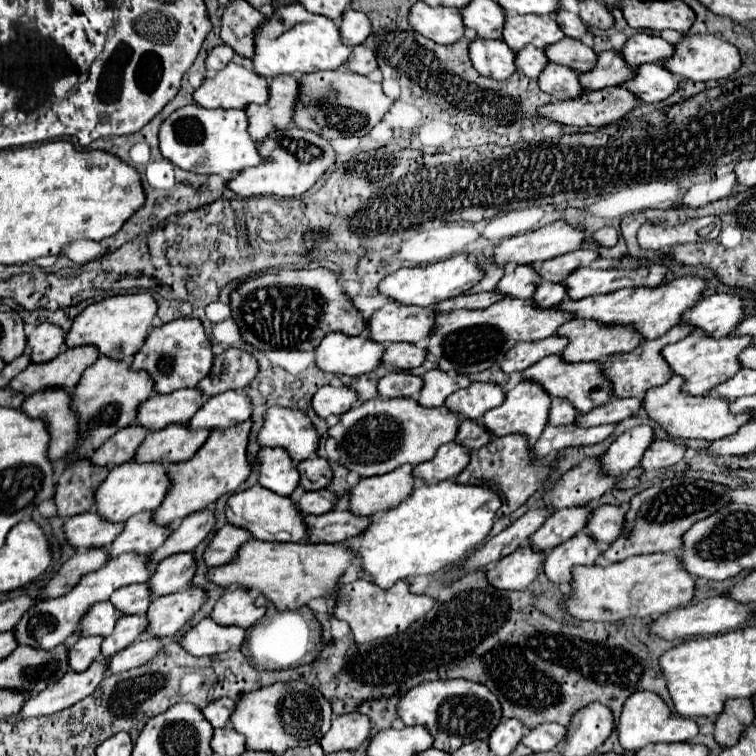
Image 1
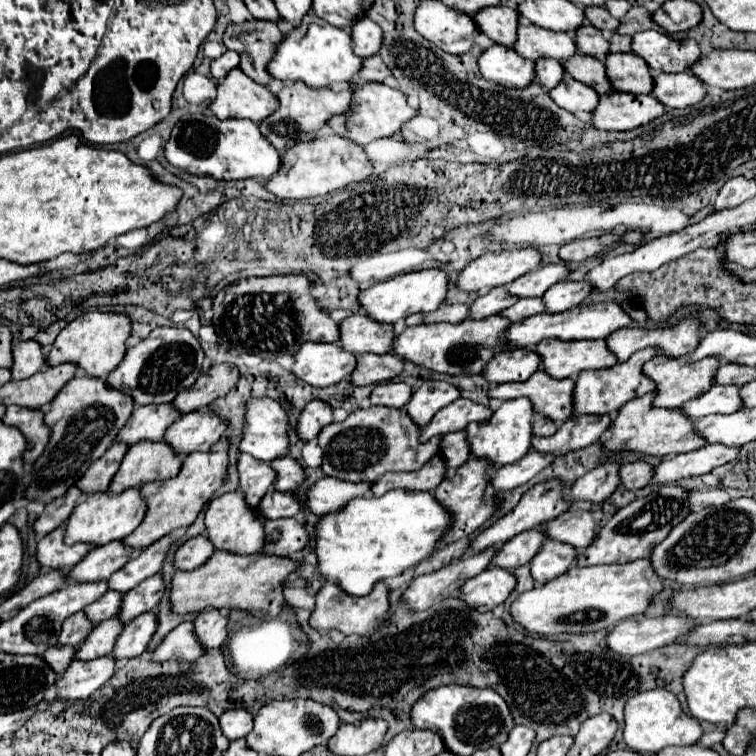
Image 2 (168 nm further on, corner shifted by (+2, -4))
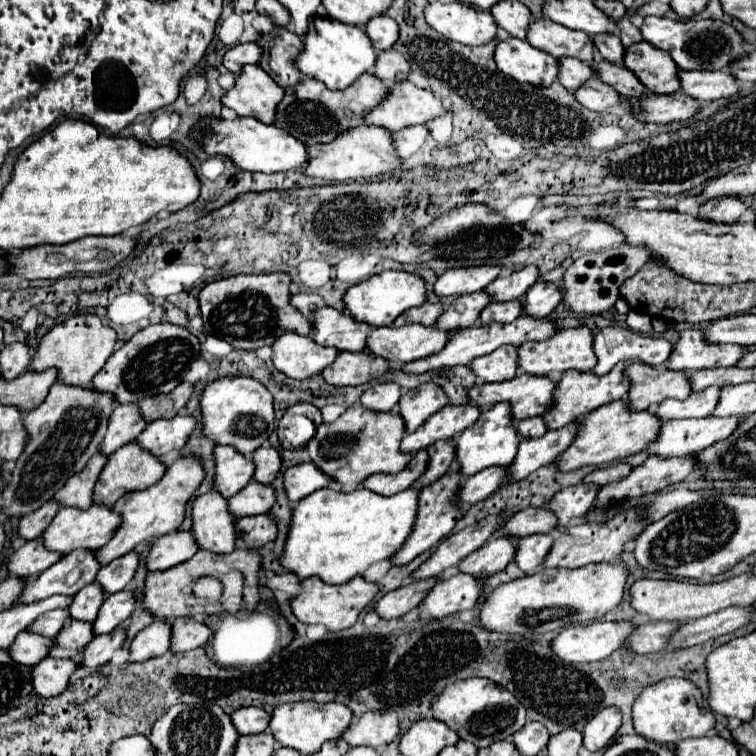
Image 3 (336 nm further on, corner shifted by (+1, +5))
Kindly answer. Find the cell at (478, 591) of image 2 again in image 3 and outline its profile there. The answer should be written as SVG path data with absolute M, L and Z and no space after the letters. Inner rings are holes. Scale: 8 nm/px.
M455 574L447 580L439 580L421 604L419 618L433 620L457 614L461 610L473 610L483 594L485 580L471 574Z

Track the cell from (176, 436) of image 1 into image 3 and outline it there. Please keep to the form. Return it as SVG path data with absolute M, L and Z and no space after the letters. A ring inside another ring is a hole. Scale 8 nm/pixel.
M135 442L125 444L109 456L109 462L103 468L103 476L99 476L99 482L95 486L95 502L103 502L107 506L113 506L123 494L127 494L131 490L149 488L151 484L159 482L159 478L163 478L165 470L167 470L167 466L159 458L155 458L149 450L141 448Z

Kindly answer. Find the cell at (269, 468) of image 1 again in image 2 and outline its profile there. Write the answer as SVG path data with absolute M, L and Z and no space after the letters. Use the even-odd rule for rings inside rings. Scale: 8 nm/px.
M240 453L238 457L238 479L240 479L240 491L246 495L246 503L250 507L256 507L264 493L272 489L272 483L276 481L276 473L266 461L252 459L252 455Z

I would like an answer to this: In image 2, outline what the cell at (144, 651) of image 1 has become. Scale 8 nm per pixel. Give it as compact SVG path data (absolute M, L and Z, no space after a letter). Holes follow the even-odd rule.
M112 657L92 659L92 661L72 661L70 667L58 677L56 699L78 701L88 699L98 687L102 687L116 669Z

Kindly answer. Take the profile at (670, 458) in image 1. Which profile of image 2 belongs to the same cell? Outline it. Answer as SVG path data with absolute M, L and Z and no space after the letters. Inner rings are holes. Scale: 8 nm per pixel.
M636 461L636 463L622 465L618 475L620 475L620 481L622 481L624 489L642 489L650 481L652 467L644 461Z

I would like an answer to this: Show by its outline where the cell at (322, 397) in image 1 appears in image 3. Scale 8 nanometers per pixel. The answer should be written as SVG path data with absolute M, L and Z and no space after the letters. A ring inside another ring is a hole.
M309 402L293 404L279 422L279 440L285 448L301 448L313 436L323 422L321 410Z

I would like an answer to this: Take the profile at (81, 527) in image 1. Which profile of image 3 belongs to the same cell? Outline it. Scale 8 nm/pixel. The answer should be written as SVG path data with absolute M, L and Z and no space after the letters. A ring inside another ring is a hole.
M41 538L29 540L25 542L11 558L9 558L9 574L13 576L23 576L23 578L35 578L39 576L43 570L47 570L51 564L55 564L57 560L61 560L63 554L47 550L43 546Z

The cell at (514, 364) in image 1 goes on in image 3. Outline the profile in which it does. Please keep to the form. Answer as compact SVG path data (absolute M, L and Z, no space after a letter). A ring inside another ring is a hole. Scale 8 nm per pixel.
M505 344L487 356L475 358L471 362L471 370L483 382L503 382L507 378L515 378L517 360L519 360L517 348L511 344Z

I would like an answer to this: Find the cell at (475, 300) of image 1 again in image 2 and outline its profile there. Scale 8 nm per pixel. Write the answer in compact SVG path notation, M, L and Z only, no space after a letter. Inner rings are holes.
M442 305L438 311L424 315L424 323L460 323L468 317L468 305Z

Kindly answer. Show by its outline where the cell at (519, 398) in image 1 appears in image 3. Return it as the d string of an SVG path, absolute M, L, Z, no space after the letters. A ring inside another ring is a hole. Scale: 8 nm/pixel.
M499 402L485 410L479 420L463 430L463 434L457 440L457 458L461 462L461 472L465 476L471 476L483 468L489 466L507 466L515 460L519 448L519 434L515 428L515 420L511 414L511 406L507 402Z

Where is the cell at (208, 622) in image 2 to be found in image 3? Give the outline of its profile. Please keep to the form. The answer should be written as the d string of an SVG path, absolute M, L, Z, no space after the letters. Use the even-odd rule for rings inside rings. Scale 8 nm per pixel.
M191 616L177 618L173 622L173 644L171 644L171 650L173 652L185 652L185 650L193 650L193 648L205 646L211 636L213 636L213 630L203 620L195 620Z

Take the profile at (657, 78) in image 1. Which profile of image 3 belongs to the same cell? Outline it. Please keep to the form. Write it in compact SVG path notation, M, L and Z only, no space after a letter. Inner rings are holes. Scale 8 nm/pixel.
M679 70L677 76L681 80L681 92L699 102L729 98L739 92L739 84L729 70Z

